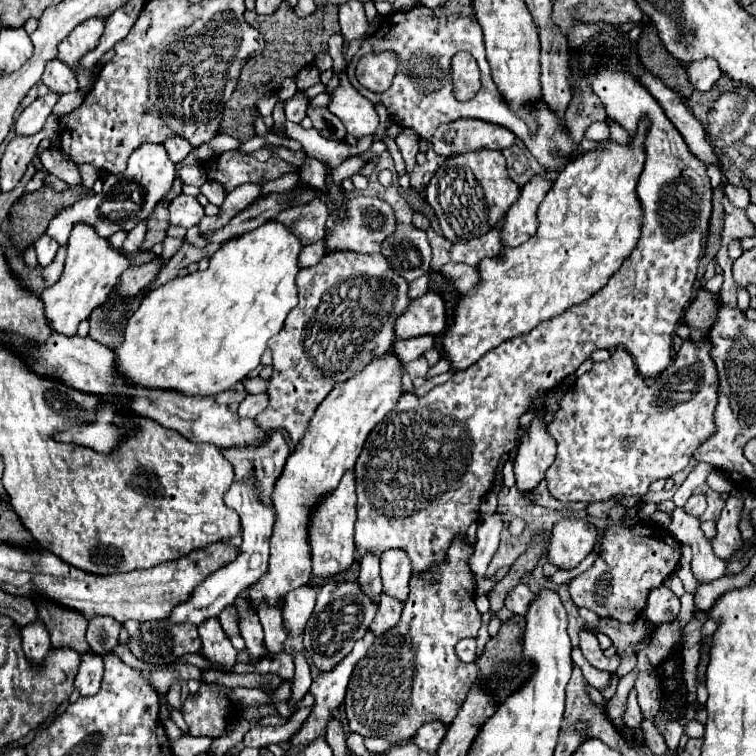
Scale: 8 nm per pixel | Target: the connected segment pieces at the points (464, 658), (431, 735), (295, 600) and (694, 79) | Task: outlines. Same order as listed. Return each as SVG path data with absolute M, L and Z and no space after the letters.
M465 638L455 646L455 652L461 662L473 662L477 658L477 646L473 638Z
M429 722L425 726L421 726L421 730L417 730L417 734L413 736L413 742L429 752L429 754L435 754L437 752L437 746L441 744L443 736L445 736L445 726L441 726L441 722Z
M303 586L293 590L293 594L289 594L281 616L283 616L283 628L287 632L287 636L295 638L299 634L303 634L307 620L311 618L313 606L315 606L315 598L317 598L317 590L313 586Z
M705 58L701 62L687 64L687 76L689 76L689 82L695 86L695 90L707 92L721 78L721 70L717 62L713 62L711 58Z

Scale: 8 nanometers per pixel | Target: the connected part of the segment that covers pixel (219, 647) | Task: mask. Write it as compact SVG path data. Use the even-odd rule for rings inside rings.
M205 620L205 626L199 626L199 636L203 640L199 656L209 662L209 668L231 672L231 668L235 666L237 650L231 646L229 638L225 638L219 620Z

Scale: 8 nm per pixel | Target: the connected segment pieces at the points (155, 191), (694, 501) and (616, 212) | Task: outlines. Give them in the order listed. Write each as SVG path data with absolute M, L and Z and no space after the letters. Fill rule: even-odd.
M143 144L139 146L127 164L125 174L113 174L105 180L101 194L87 194L73 206L65 208L53 222L49 224L49 236L59 242L59 246L67 246L69 234L75 224L93 226L97 236L109 238L119 230L131 230L135 224L147 220L153 208L161 202L161 198L171 190L173 180L177 178L173 162L165 152L163 144Z
M703 494L691 496L691 498L687 500L687 504L683 506L683 510L685 510L687 514L695 516L695 518L701 518L701 514L705 512L705 508L707 508L707 502L705 502L705 496L703 496Z
M645 120L639 124L633 144L619 146L607 140L603 142L603 146L607 148L585 152L569 162L559 172L555 184L537 210L537 232L521 246L505 248L505 254L501 254L499 258L485 258L485 262L479 262L477 272L481 280L475 290L461 294L459 304L453 310L453 324L447 328L441 340L445 358L451 362L453 372L467 370L501 342L529 334L537 324L551 320L571 306L585 302L595 292L599 292L619 270L623 260L637 246L641 232L641 206L637 206L635 184L643 166L643 150L639 146L643 142L643 128Z

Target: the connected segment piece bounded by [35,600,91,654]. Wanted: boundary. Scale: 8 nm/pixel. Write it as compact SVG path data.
M35 600L35 602L39 608L39 620L45 624L53 648L71 648L77 650L79 654L91 650L85 640L87 618L83 614L63 610L61 606L51 604L47 600Z

